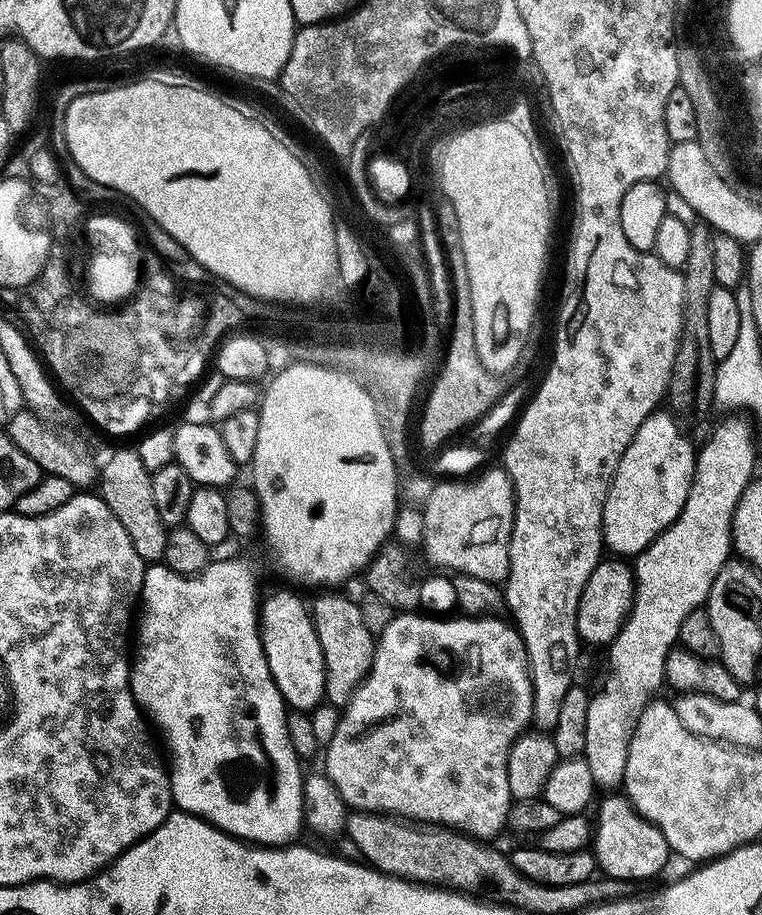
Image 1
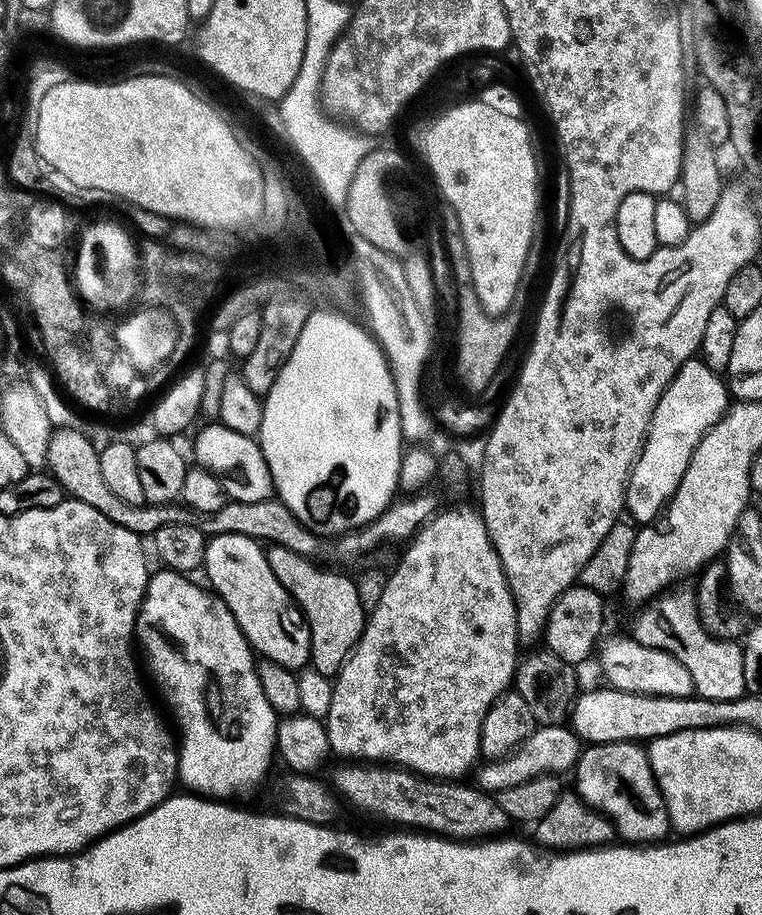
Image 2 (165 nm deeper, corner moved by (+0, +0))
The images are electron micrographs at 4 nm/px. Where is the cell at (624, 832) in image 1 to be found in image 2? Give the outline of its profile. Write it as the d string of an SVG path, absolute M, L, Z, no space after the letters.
M619 740L613 744L588 744L578 758L575 776L576 793L612 823L621 841L632 846L651 846L669 839L668 832L673 827L666 801L652 773L647 751L639 743Z

